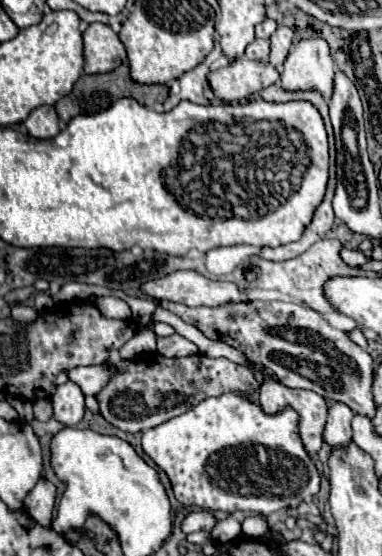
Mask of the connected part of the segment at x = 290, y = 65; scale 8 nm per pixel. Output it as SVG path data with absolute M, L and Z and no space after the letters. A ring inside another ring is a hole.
M302 39L294 45L294 49L290 51L284 63L280 85L286 91L318 91L328 101L334 87L334 73L336 73L336 65L330 59L328 43L324 39Z

